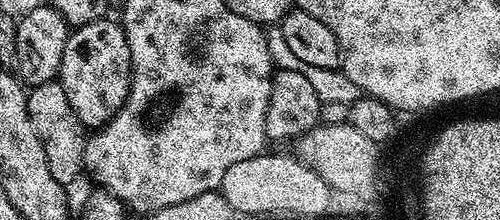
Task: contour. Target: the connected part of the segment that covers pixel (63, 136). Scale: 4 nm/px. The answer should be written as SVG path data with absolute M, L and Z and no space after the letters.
M57 80L37 84L27 90L27 111L29 120L41 140L41 148L45 148L45 160L49 160L49 173L53 175L53 180L57 180L65 187L69 184L69 180L74 180L78 174L84 173L83 161L89 137L88 131L73 112L73 107Z

